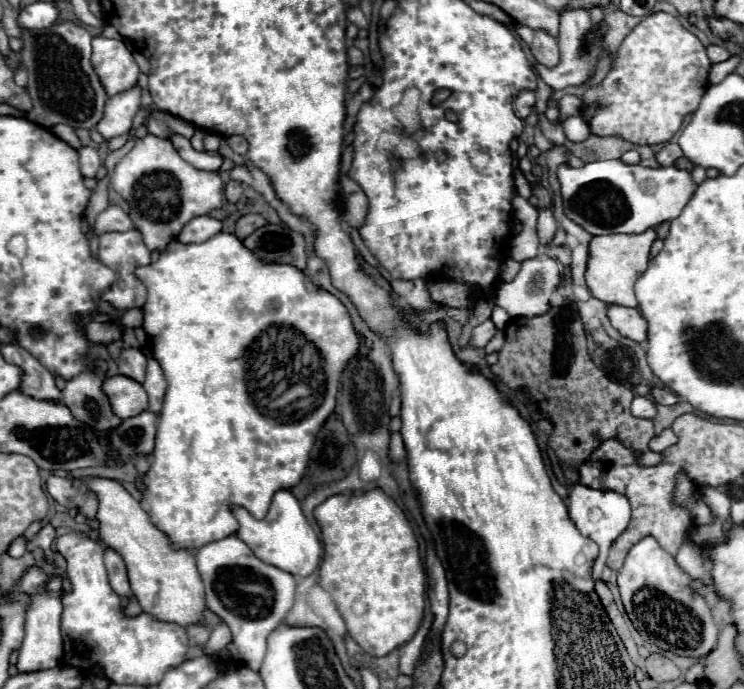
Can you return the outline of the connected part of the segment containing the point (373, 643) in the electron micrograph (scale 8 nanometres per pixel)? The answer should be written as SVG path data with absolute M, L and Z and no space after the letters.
M374 488L360 496L330 496L314 510L314 518L320 526L324 548L320 586L332 596L352 640L370 656L386 656L398 646L410 642L424 618L426 572L420 562L416 536L398 504L380 488Z

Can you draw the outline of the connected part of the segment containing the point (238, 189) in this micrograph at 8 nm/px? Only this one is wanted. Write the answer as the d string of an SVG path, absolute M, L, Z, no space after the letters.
M230 180L228 184L226 184L226 188L224 188L224 194L226 194L226 200L228 202L238 202L240 200L240 196L242 196L242 184L240 182L236 182L236 180Z

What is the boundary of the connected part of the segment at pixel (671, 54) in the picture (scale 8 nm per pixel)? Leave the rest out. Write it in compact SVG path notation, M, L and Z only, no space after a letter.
M652 12L648 14L622 42L614 62L612 70L604 78L604 82L598 88L586 90L584 102L598 102L600 110L590 120L590 130L598 136L620 136L632 144L664 144L668 142L682 126L684 118L696 110L700 104L700 98L708 84L708 72L712 62L708 62L706 48L702 42L688 32L678 18L666 12Z

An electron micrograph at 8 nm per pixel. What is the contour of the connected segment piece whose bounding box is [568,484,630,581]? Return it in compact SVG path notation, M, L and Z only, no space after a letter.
M576 484L570 492L570 498L568 498L568 512L570 512L570 518L576 524L578 532L582 536L588 536L590 540L594 540L600 546L600 554L598 554L592 570L592 576L596 581L600 579L606 566L606 556L608 556L612 542L624 532L624 528L630 522L628 498L624 498L622 494L612 492L612 490L594 490L584 484Z

